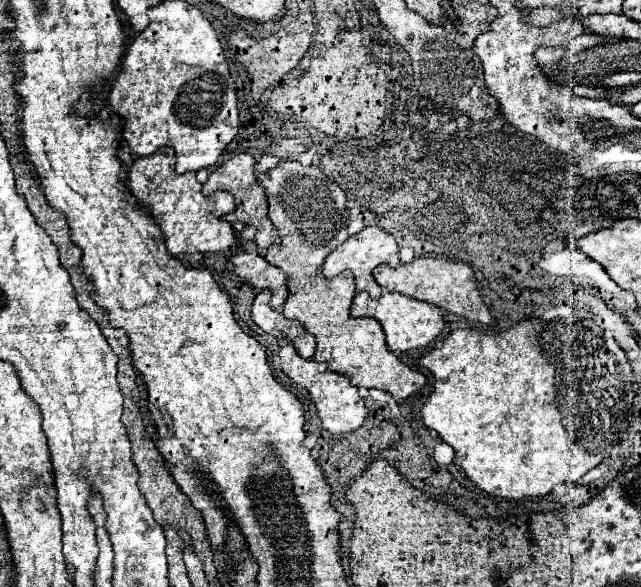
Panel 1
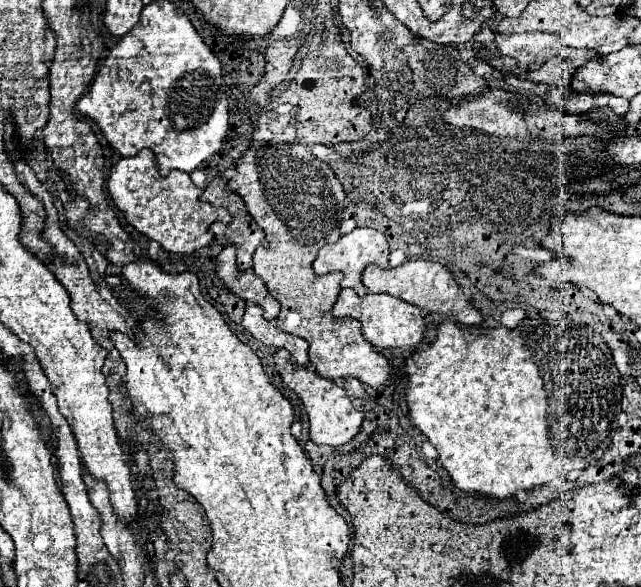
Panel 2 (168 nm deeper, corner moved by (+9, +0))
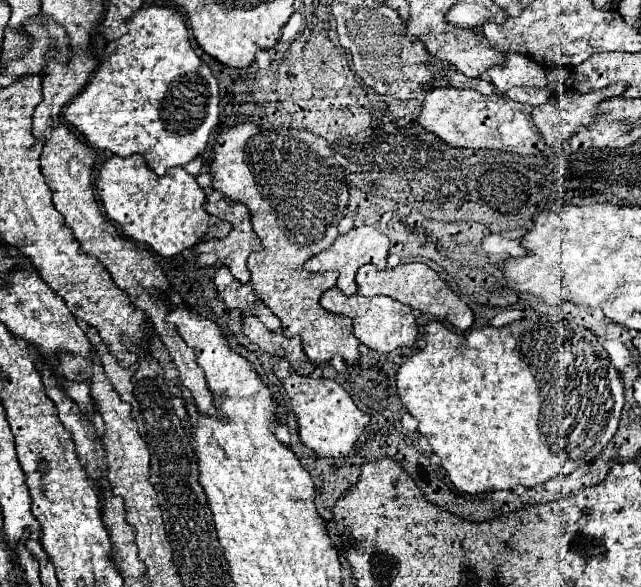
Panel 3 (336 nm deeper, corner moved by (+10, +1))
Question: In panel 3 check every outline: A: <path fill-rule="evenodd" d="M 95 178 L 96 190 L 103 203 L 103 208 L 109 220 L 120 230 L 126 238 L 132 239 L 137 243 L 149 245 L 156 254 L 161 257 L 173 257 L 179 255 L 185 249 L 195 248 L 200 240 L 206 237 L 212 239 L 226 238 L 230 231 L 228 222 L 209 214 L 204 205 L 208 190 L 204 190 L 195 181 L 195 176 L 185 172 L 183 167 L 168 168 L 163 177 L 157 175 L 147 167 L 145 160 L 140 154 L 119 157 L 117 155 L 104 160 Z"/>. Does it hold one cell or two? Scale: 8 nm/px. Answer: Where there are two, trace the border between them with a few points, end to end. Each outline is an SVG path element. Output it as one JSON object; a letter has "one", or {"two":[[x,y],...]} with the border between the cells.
{"A":"one"}

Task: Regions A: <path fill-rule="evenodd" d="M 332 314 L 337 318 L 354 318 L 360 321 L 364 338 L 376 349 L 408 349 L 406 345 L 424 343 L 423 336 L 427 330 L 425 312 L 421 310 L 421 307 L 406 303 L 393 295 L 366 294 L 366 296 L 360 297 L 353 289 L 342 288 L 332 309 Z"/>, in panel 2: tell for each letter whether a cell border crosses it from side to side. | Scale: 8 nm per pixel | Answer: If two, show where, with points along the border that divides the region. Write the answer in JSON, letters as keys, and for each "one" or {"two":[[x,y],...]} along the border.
{"A":"one"}

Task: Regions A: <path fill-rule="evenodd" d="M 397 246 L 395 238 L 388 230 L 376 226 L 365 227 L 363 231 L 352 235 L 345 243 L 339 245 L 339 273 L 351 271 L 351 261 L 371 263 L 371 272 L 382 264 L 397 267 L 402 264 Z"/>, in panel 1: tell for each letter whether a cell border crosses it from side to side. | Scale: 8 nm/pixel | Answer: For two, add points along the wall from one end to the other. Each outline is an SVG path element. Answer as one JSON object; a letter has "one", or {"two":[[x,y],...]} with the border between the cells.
{"A":"one"}

